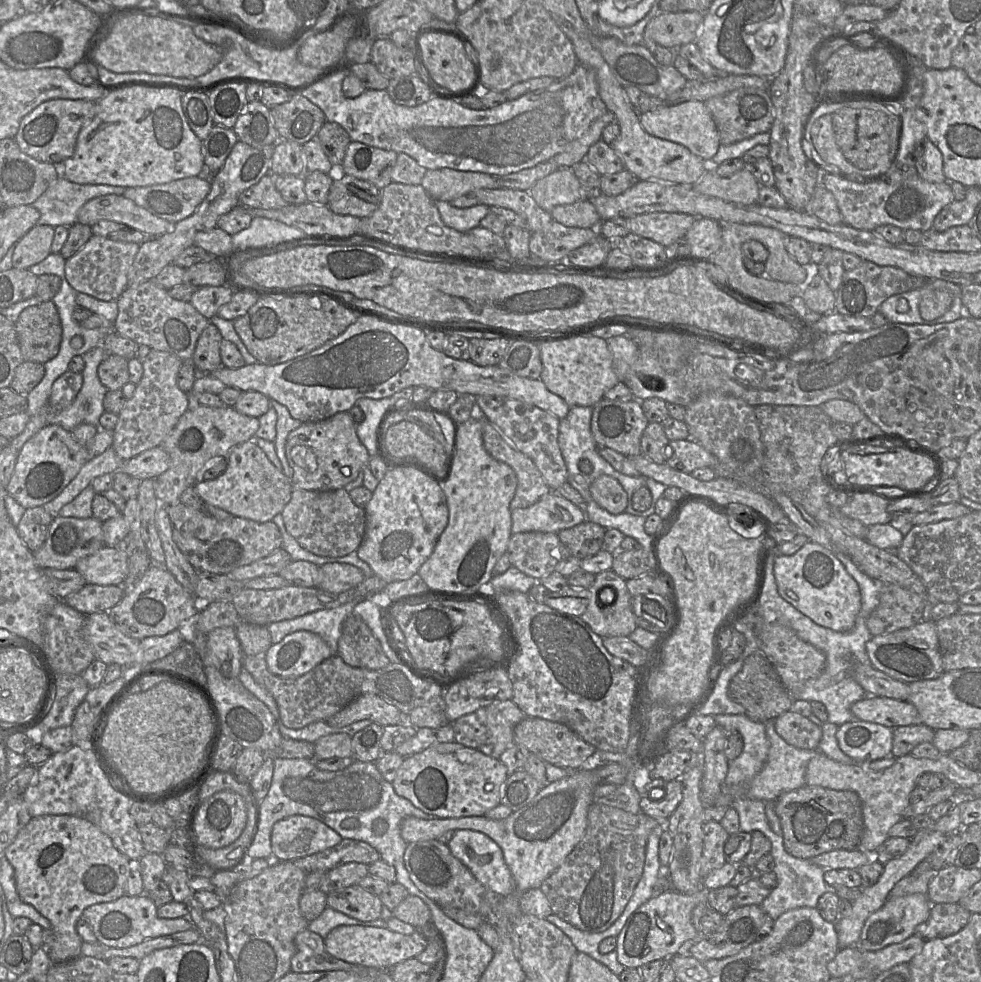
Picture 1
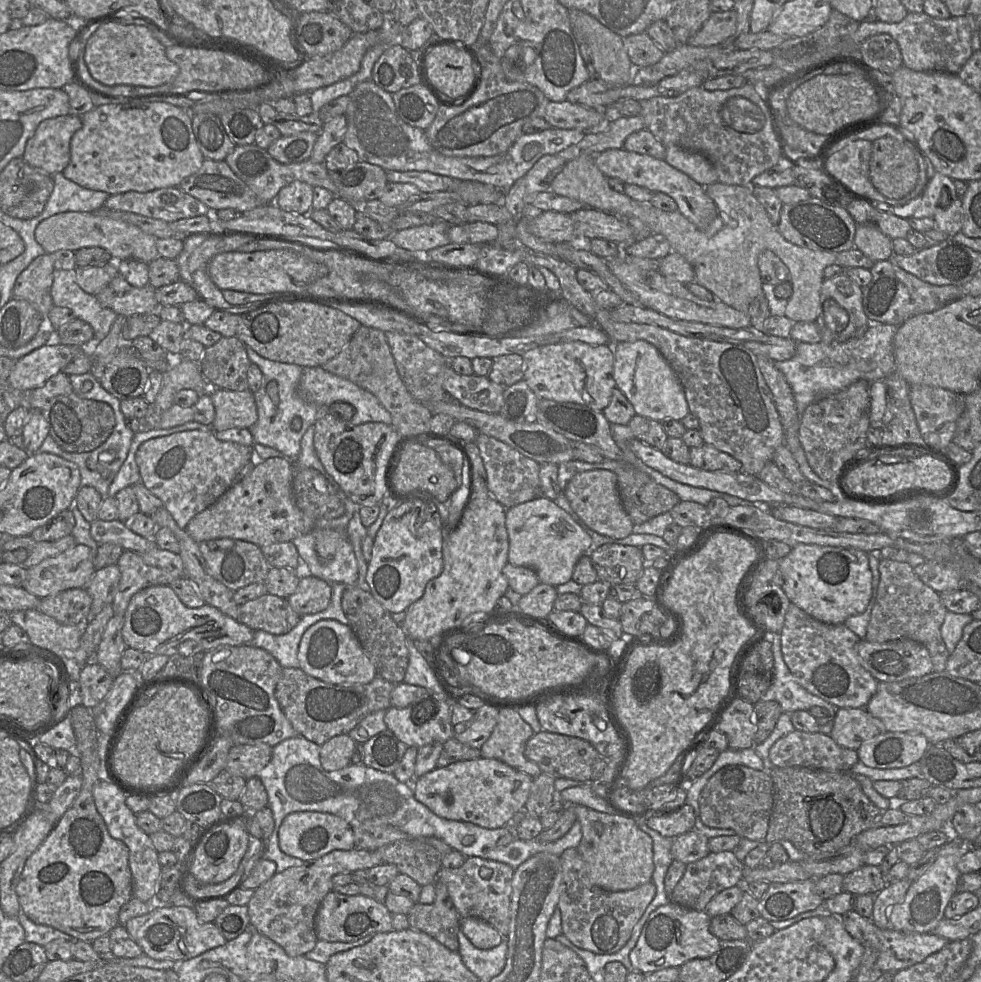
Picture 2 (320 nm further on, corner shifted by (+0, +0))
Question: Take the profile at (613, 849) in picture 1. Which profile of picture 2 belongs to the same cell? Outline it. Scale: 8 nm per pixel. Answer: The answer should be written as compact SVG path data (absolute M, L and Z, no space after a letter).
M577 848L566 849L560 858L562 881L557 907L561 912L563 934L575 946L595 954L617 953L627 943L633 928L655 897L655 884L650 881L632 890L607 891L590 881Z

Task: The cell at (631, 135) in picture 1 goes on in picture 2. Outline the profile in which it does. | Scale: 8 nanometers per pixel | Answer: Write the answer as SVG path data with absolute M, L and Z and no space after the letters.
M620 148L609 149L597 154L594 161L608 178L618 178L626 184L635 184L652 192L662 192L669 195L676 202L679 211L702 231L705 231L718 216L718 208L706 193L705 187L668 164L666 160Z

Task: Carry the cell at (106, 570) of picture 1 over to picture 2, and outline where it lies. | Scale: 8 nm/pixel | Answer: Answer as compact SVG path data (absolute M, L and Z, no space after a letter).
M77 544L61 554L46 558L39 564L28 568L22 587L40 599L73 588L84 588L96 572L94 558L95 554L88 546Z

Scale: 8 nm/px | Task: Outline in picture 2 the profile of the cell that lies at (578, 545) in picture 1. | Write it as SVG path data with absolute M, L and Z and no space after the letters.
M615 543L599 546L590 559L598 580L610 585L635 584L647 564L641 548Z

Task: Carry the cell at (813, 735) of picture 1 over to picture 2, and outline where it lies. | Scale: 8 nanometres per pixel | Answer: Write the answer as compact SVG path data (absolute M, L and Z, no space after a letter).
M794 730L778 739L770 748L769 758L776 768L804 767L832 772L849 772L858 761L858 752L838 745L830 735Z

